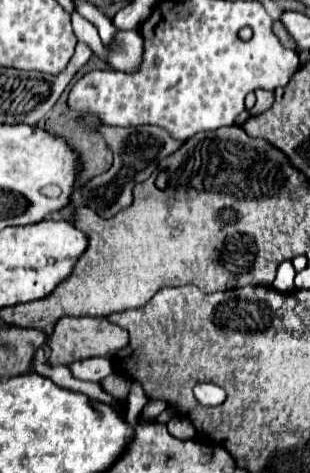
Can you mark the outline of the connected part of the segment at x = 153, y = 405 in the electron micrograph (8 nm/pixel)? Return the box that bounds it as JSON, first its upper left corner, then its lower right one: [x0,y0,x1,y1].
[141,400,167,418]

